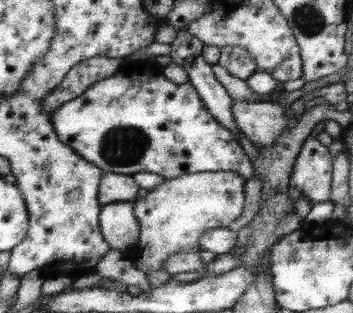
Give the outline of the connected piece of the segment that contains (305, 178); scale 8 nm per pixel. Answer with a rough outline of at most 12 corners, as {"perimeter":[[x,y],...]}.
{"perimeter":[[310,136],[292,185],[313,203],[329,200],[332,156]]}

